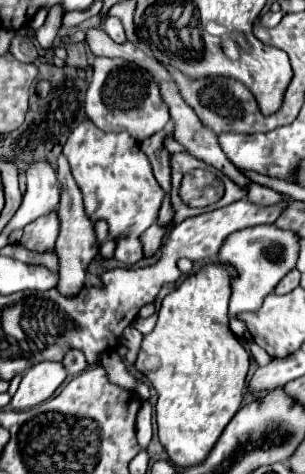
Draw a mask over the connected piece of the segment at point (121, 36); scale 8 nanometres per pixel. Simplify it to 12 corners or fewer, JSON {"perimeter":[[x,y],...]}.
{"perimeter":[[114,16],[106,18],[104,32],[114,42],[126,42],[124,26]]}

